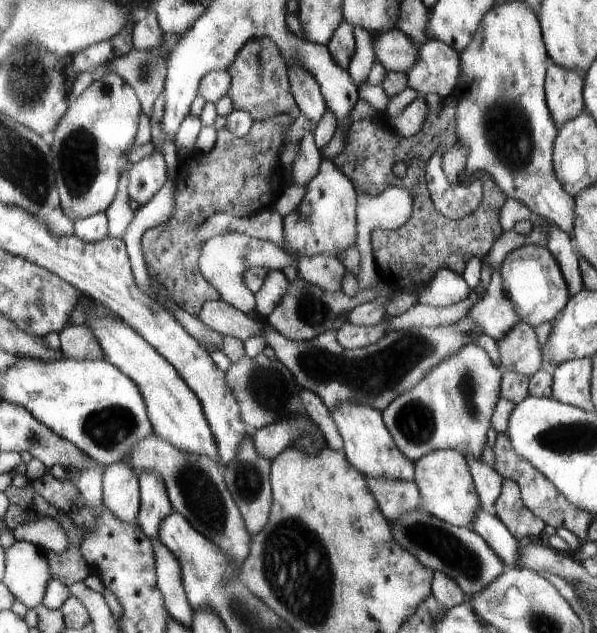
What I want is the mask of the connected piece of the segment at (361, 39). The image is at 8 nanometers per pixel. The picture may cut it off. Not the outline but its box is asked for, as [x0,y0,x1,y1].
[348,27,377,88]

